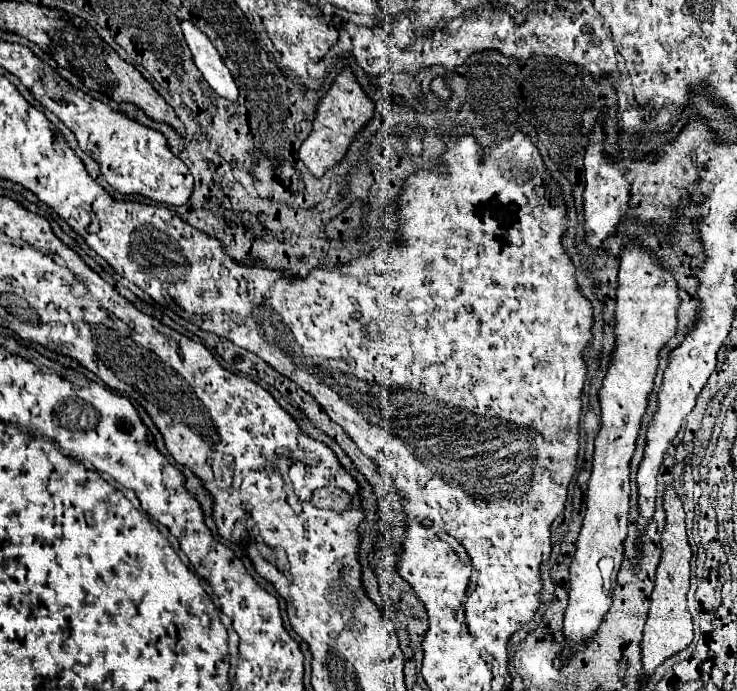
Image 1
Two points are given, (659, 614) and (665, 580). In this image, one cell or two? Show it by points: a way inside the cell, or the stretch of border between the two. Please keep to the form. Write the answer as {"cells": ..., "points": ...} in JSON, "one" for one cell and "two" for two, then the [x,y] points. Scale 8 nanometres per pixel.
{"cells":"one","points":[[662,603]]}

